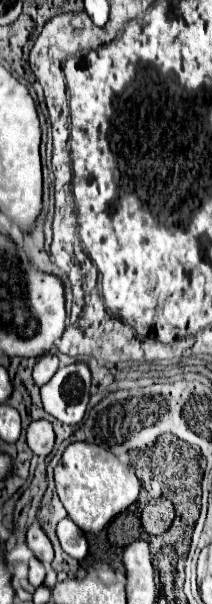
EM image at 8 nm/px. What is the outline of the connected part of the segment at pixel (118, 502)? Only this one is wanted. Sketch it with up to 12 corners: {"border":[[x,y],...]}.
{"border":[[72,442],[54,482],[72,522],[98,534],[140,480],[112,452]]}

